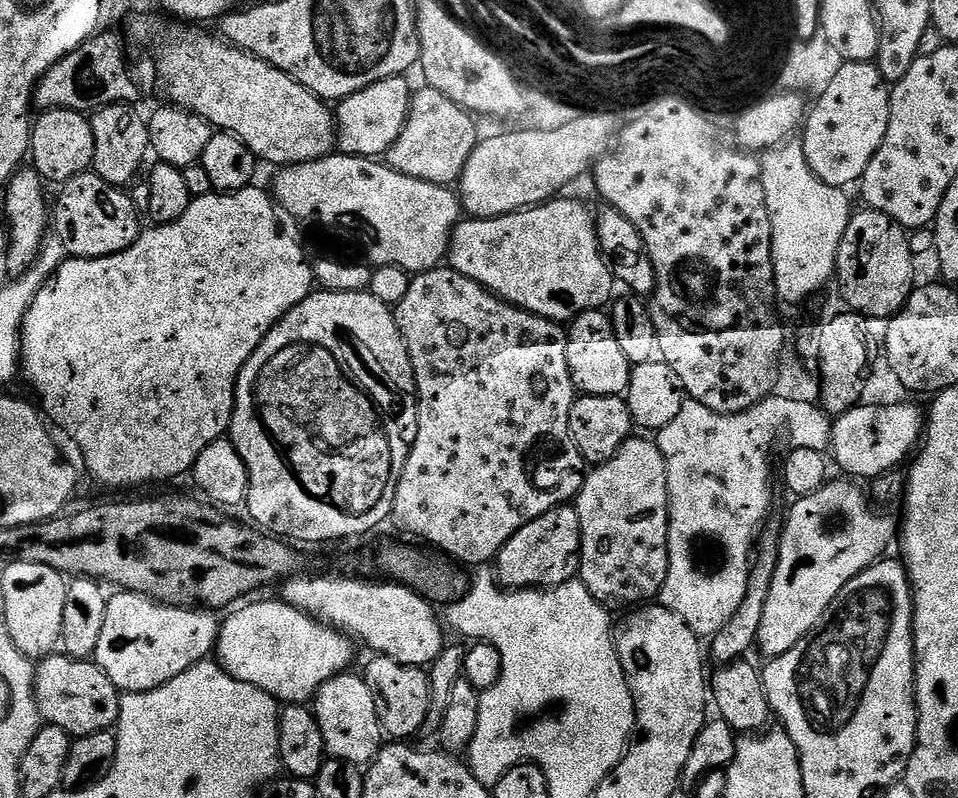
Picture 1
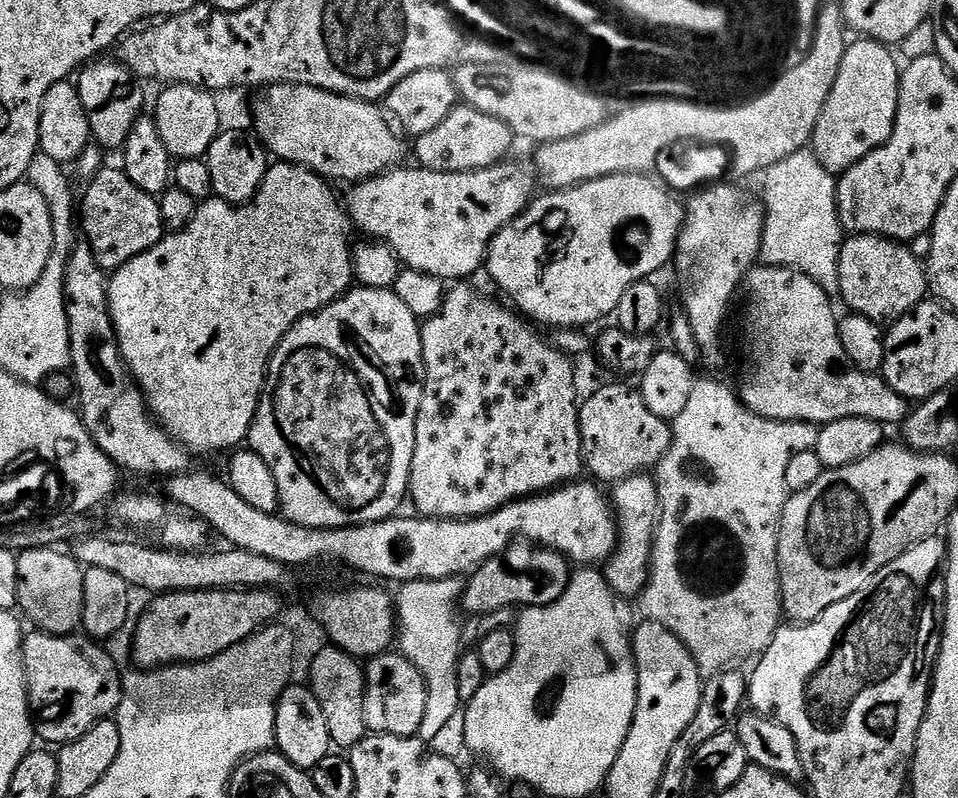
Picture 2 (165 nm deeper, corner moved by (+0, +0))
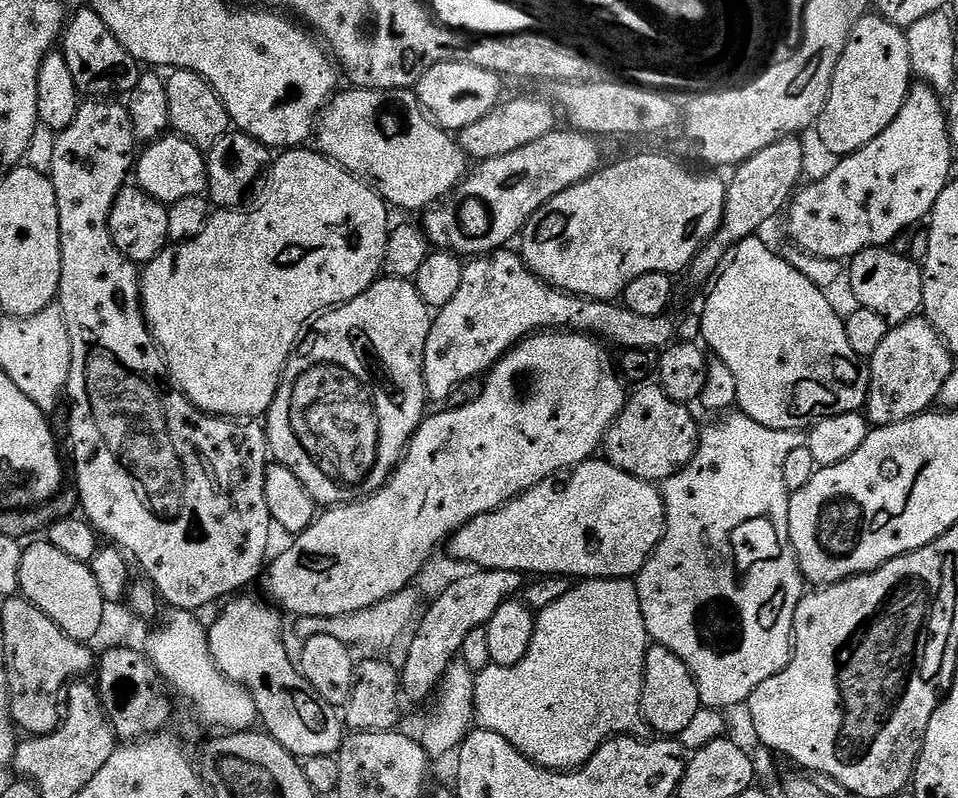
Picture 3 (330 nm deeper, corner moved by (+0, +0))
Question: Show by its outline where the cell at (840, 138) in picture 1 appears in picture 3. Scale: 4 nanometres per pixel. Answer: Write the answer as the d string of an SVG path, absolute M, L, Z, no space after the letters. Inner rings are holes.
M865 14L854 26L842 58L838 58L830 94L814 125L825 150L833 152L833 157L843 158L874 142L898 118L898 110L902 110L902 102L906 102L913 83L905 29L894 26L879 14Z

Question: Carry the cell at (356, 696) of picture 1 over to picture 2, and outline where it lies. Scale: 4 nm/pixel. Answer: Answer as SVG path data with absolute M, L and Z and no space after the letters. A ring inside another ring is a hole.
M327 646L312 664L310 687L326 714L326 726L330 729L333 745L340 750L350 750L369 735L364 709L364 685L366 672L361 661L349 656L343 648Z

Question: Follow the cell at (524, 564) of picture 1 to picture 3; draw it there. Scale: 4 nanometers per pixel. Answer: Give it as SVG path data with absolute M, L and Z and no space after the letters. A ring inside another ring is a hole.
M478 570L470 578L454 582L445 593L433 599L411 633L413 636L408 644L408 657L404 660L404 668L402 664L399 669L403 699L424 700L428 695L431 697L446 674L448 665L459 657L462 642L466 642L466 634L488 625L490 618L494 618L494 610L513 599L525 584L525 577L518 572Z

